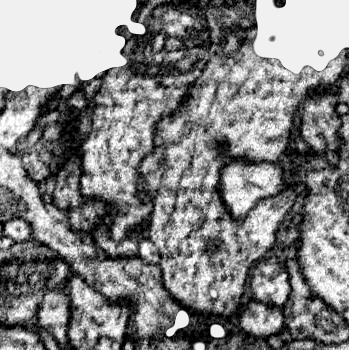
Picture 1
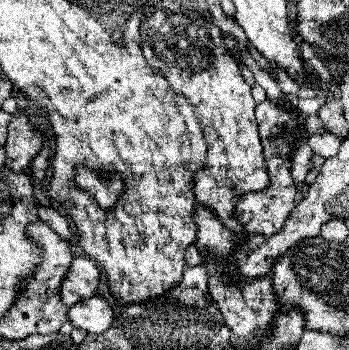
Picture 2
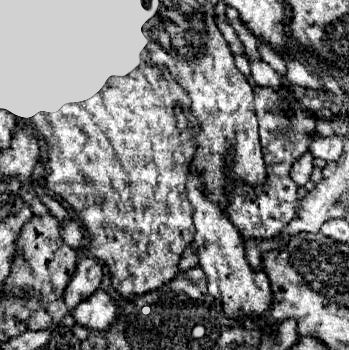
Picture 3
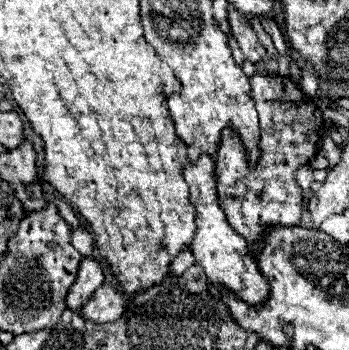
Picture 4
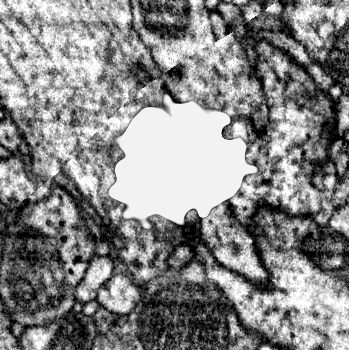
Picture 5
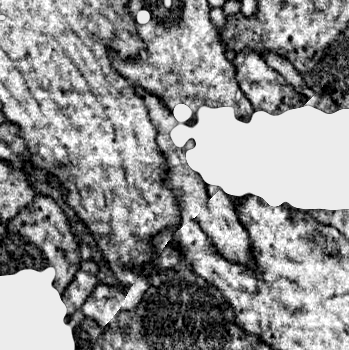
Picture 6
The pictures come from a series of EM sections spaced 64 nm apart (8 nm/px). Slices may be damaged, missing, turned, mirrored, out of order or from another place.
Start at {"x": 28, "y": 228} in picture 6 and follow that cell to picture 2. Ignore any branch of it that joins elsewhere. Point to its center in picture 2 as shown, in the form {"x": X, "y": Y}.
{"x": 39, "y": 311}

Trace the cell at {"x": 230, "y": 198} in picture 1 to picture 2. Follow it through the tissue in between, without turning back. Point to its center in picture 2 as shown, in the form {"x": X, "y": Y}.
{"x": 107, "y": 191}

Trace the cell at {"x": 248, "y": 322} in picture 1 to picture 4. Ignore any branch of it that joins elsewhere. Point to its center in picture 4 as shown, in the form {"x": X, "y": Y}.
{"x": 107, "y": 306}

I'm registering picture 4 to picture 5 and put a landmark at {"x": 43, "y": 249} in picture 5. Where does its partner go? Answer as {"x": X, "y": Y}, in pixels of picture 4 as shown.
{"x": 35, "y": 255}

